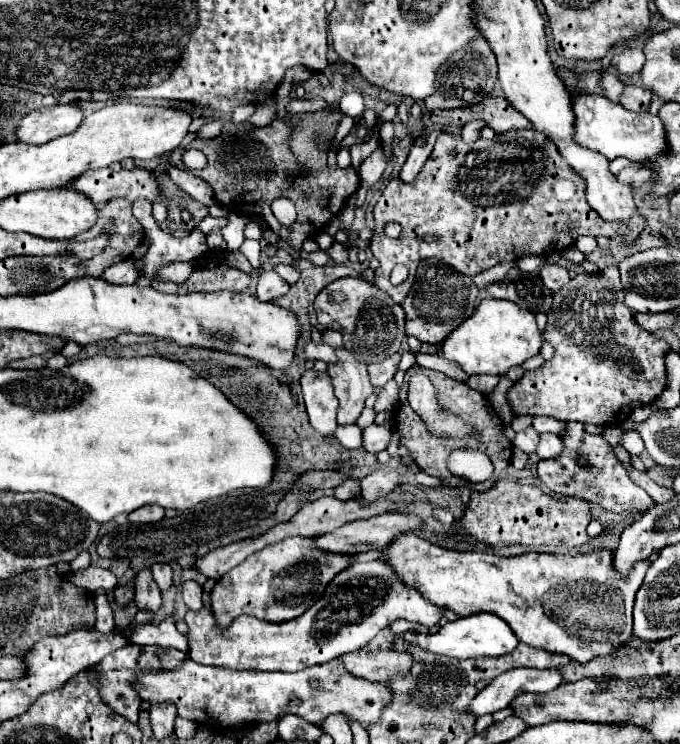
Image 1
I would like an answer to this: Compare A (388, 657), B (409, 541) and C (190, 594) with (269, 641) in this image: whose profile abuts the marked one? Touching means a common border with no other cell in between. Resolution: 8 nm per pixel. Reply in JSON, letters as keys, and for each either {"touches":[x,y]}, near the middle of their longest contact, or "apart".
{"A":{"touches":[351,651]},"B":{"touches":[412,585]},"C":{"touches":[197,609]}}

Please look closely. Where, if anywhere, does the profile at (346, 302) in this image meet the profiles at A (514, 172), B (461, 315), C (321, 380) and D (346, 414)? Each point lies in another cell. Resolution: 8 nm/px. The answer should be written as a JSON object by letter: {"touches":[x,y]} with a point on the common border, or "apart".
{"A":{"touches":[387,292]},"B":{"touches":[405,320]},"C":"apart","D":{"touches":[354,356]}}

